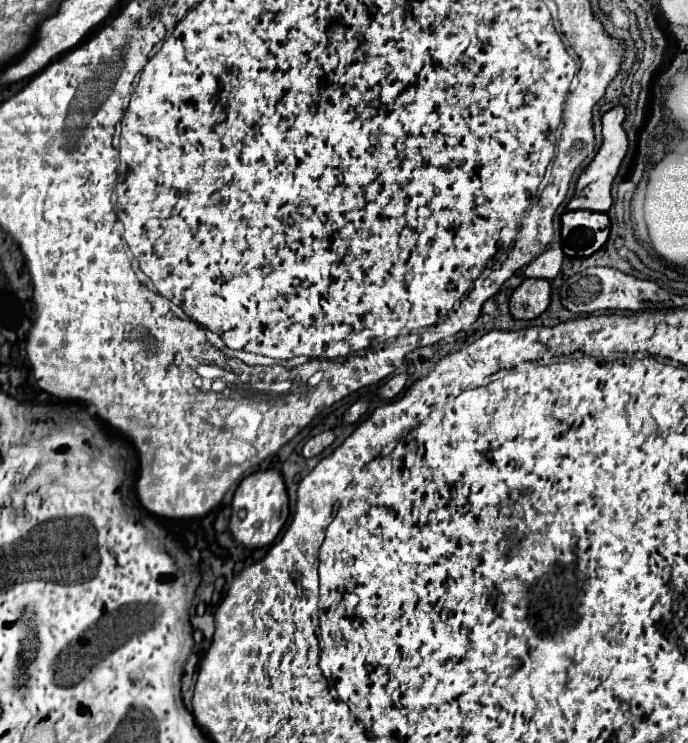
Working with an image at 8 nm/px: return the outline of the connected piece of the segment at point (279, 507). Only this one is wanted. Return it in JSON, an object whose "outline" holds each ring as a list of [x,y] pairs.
{"outline":[[[277,470],[253,472],[247,478],[243,478],[233,498],[233,516],[229,522],[229,528],[237,542],[241,542],[247,548],[261,548],[265,544],[271,544],[281,532],[287,518],[289,518],[289,496],[285,480]]]}

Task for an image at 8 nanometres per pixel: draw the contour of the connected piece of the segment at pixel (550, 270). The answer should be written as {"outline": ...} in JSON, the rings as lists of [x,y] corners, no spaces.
{"outline":[[[557,246],[557,248],[549,248],[545,250],[541,256],[537,256],[527,268],[525,268],[525,276],[527,278],[547,278],[547,280],[553,280],[559,270],[561,270],[561,264],[563,264],[563,250]]]}

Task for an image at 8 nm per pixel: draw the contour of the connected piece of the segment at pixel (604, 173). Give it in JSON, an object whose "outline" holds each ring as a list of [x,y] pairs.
{"outline":[[[615,104],[611,110],[607,110],[603,114],[603,144],[597,152],[597,156],[593,158],[593,162],[583,170],[583,174],[577,180],[577,190],[575,190],[575,198],[567,204],[569,210],[595,210],[595,212],[607,212],[613,204],[611,198],[611,184],[617,176],[617,170],[627,154],[627,132],[623,128],[625,122],[625,106],[623,104]]]}

